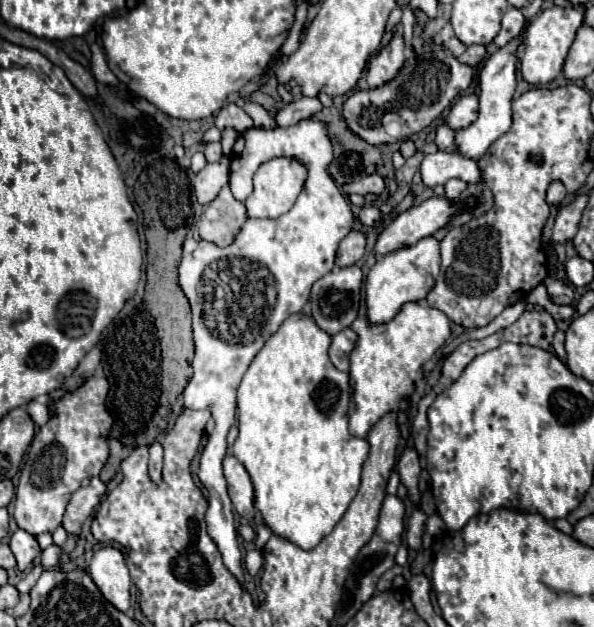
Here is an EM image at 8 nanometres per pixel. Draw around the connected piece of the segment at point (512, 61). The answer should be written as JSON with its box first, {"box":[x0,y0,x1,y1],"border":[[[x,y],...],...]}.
{"box":[455,34,521,160],"border":[[[521,34],[517,38],[513,38],[511,42],[507,42],[503,48],[495,50],[481,66],[479,72],[479,88],[481,88],[481,98],[479,98],[479,116],[477,120],[465,128],[455,132],[457,138],[457,148],[459,154],[471,160],[481,158],[481,154],[485,154],[485,150],[501,136],[509,130],[511,126],[511,100],[513,100],[513,92],[517,88],[517,80],[515,80],[515,68],[517,68],[517,60],[519,60],[519,46],[521,46]]]}

